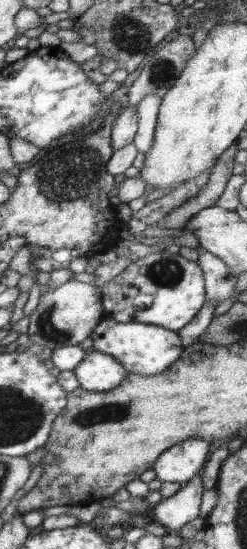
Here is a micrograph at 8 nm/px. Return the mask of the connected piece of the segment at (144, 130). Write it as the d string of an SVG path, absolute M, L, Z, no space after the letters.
M148 94L139 101L137 108L137 133L133 140L138 151L146 155L146 152L154 144L154 132L158 126L157 118L161 106L161 97L156 94Z

